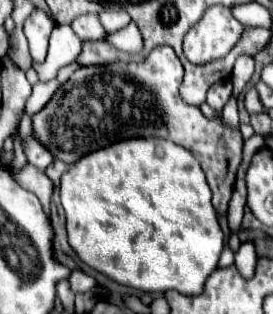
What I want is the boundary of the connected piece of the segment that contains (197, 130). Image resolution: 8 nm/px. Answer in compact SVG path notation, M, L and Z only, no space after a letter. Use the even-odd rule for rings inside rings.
M155 47L141 63L117 61L111 65L81 67L57 89L45 109L33 115L33 131L65 163L75 163L83 155L123 139L169 139L193 153L207 175L215 211L227 215L235 175L243 161L241 133L229 127L221 115L207 119L199 107L187 105L179 93L181 81L183 65L171 47Z

